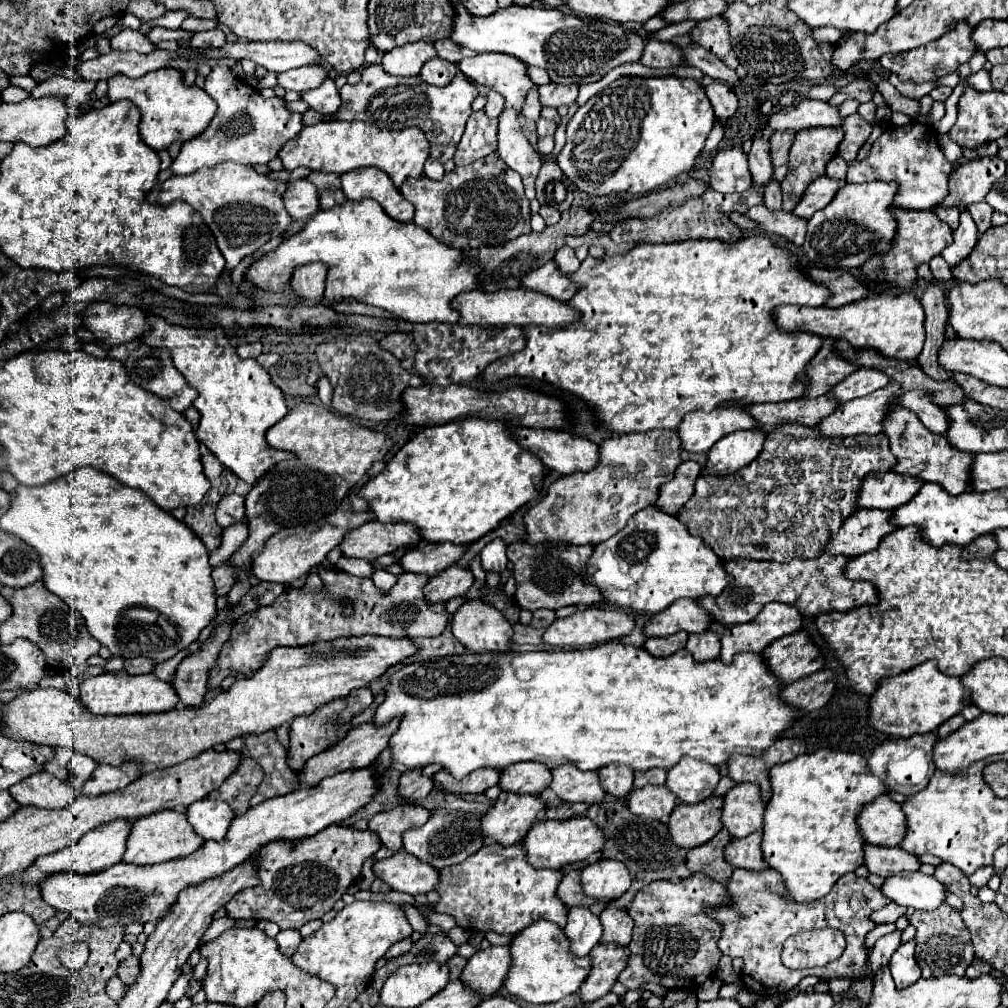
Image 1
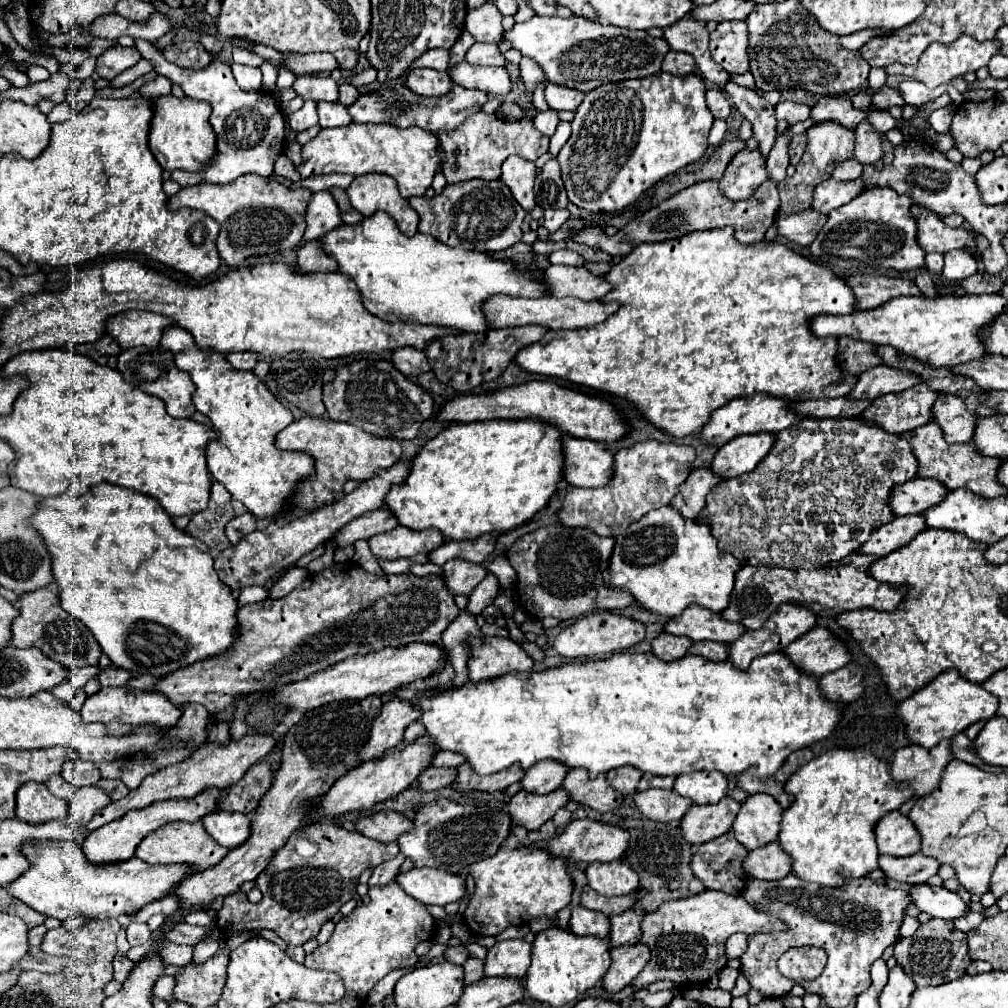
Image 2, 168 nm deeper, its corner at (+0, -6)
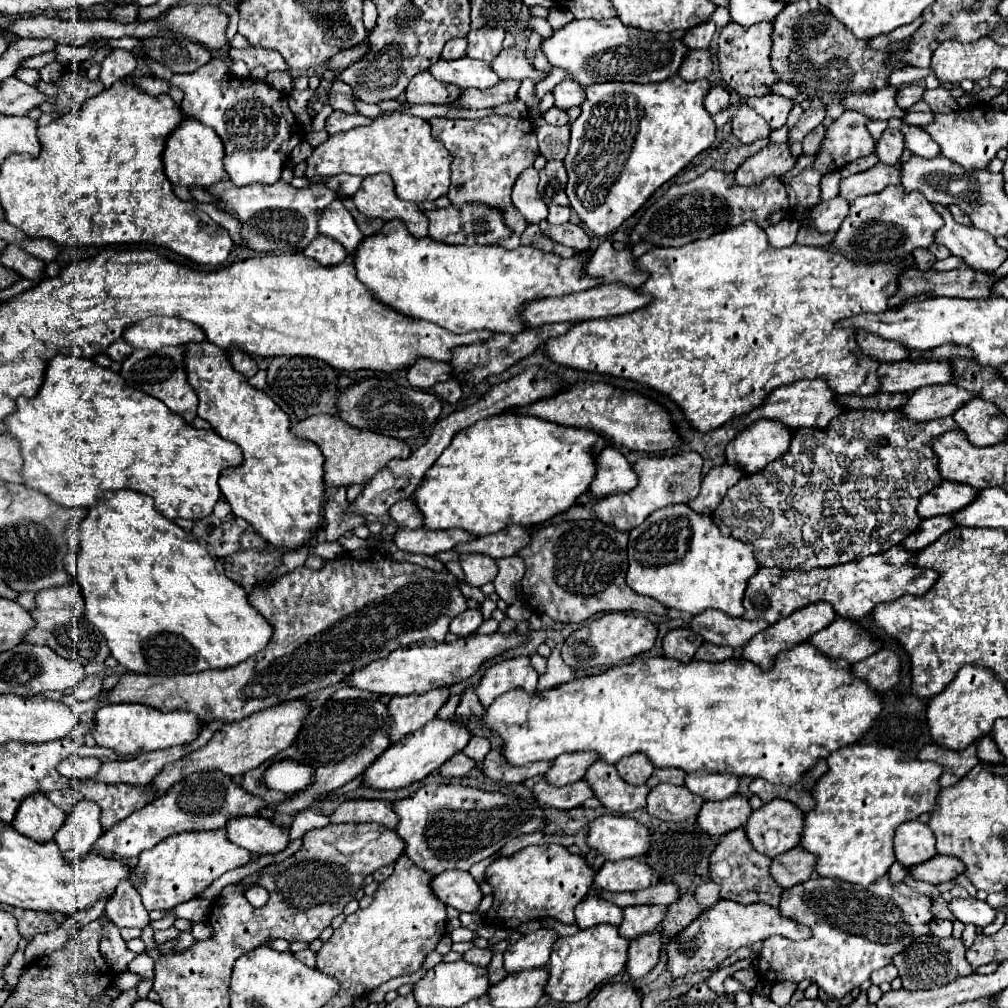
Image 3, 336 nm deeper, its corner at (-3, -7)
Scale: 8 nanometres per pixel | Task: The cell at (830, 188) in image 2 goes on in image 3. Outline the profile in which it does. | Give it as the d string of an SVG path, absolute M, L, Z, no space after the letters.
M878 162L876 166L872 166L866 172L844 178L840 182L840 196L846 198L848 202L852 202L860 196L876 194L890 184L900 184L900 164L898 166L888 166L884 162Z

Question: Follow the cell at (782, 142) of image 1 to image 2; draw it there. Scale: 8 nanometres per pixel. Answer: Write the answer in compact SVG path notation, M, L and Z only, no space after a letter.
M805 133L791 137L791 143L789 143L789 161L791 161L791 165L799 163L803 151L805 151Z

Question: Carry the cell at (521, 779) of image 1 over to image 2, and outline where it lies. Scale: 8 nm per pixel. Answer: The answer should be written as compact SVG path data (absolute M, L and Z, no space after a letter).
M539 761L525 771L521 779L521 789L537 795L547 795L561 787L565 773L567 767L561 765L559 761Z

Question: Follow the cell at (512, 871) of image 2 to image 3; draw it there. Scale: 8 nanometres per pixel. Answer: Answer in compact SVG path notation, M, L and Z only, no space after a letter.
M562 844L528 846L514 856L494 860L486 868L486 880L494 888L494 906L485 921L495 928L516 928L520 920L550 916L562 924L574 924L574 908L592 888L594 870L580 854L570 854Z

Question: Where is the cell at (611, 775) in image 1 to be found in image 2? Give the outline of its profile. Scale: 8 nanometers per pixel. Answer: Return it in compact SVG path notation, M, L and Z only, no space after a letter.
M621 767L621 769L611 769L607 773L607 781L621 795L629 795L629 793L633 793L637 789L637 783L639 783L641 775L643 773L633 769L633 767Z

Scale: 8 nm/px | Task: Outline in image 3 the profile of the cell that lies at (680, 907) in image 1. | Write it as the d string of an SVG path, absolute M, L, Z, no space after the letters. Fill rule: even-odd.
M720 900L710 906L698 920L694 920L674 942L668 946L668 972L674 978L684 974L700 972L700 970L714 970L724 958L734 954L738 948L766 940L768 936L780 934L790 940L806 940L812 936L808 926L800 926L798 922L784 918L776 908L768 904L736 904L730 900ZM802 930L802 936L800 936Z

